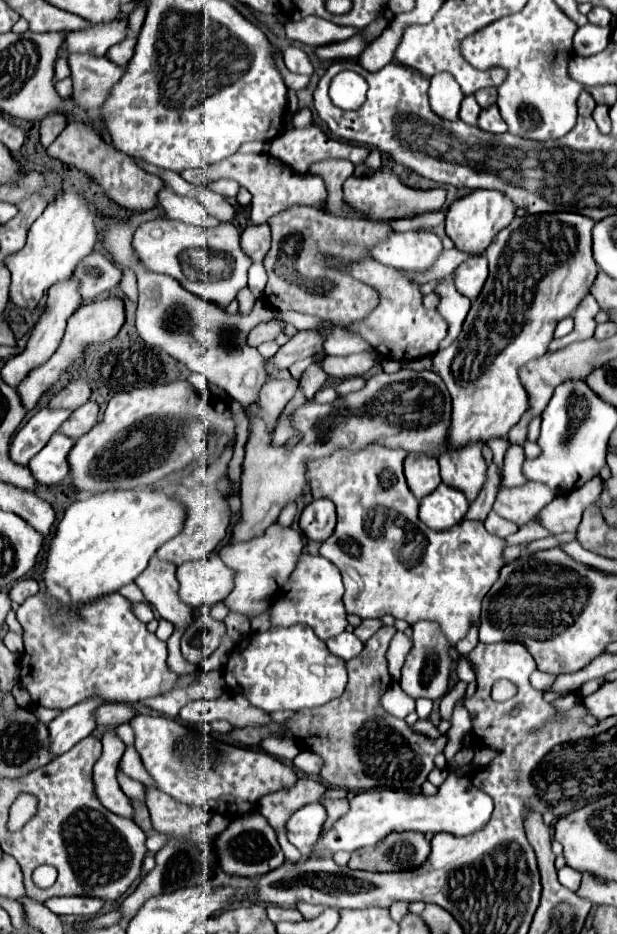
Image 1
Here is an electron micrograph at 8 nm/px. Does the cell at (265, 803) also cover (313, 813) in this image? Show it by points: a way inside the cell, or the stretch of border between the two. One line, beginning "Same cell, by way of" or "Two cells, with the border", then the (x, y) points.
Two cells, with the border (290, 818), (292, 817), (292, 814), (294, 814), (295, 809), (300, 809), (302, 808), (302, 806), (305, 806)

